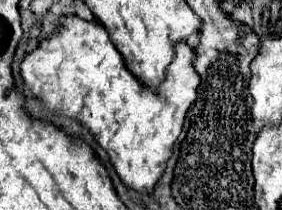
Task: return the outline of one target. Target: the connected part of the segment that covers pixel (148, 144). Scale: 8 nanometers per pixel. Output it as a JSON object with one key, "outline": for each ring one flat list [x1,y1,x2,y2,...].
{"outline":[[68,16,62,20,62,30,56,32,52,38,44,40,34,52,30,52,20,68,24,86,34,98,42,102,44,108,84,124,92,132,96,142,108,152,120,180,140,194,150,194,166,170,166,162,170,160,172,148,184,128,186,112,196,100,196,88,200,78,192,66,192,56,194,52,186,44,178,44,176,56,168,66,174,68,174,80,166,80,158,92,152,92,126,70,120,52,110,42,110,36,106,28,102,28,102,24,86,22,78,16]]}

